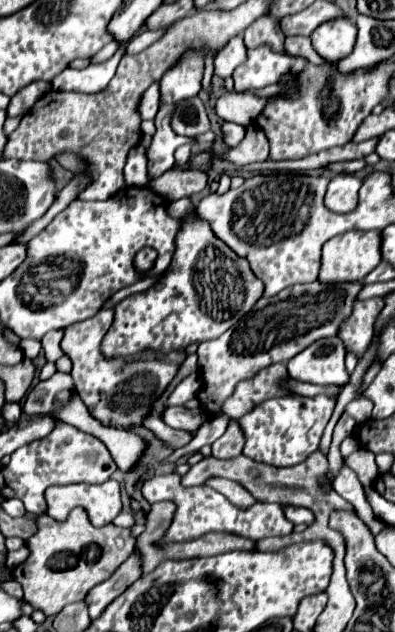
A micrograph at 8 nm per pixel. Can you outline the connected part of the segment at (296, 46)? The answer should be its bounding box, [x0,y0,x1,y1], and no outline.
[286,37,324,65]

